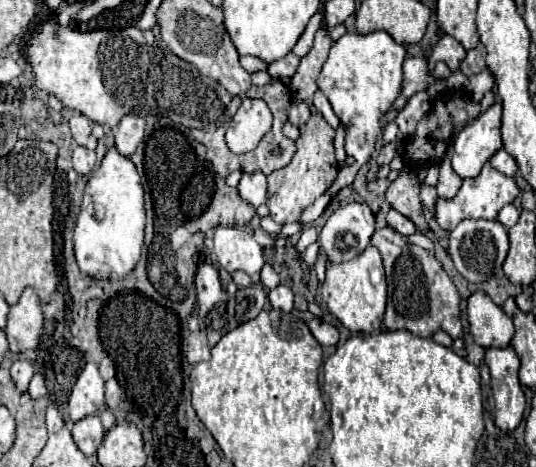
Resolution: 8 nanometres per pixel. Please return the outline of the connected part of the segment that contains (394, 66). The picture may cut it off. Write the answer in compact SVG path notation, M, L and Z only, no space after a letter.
M346 32L332 44L330 56L318 74L318 88L326 94L332 110L346 128L346 154L354 156L360 166L368 162L374 150L376 136L382 130L382 114L388 112L398 98L398 88L402 86L404 56L406 48L396 44L386 32Z

